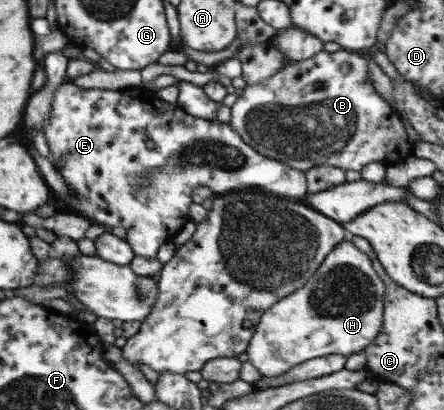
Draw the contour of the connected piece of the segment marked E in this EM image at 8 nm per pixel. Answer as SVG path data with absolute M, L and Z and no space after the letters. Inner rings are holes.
M71 82L61 84L55 92L53 92L53 99L51 99L51 116L47 121L42 122L42 135L45 142L47 142L47 149L52 156L52 165L56 171L62 176L65 184L71 187L72 196L74 200L64 200L63 204L73 208L75 215L87 219L89 222L103 225L107 230L109 228L123 228L125 230L124 241L131 247L134 256L141 258L155 258L158 248L171 240L171 238L179 232L183 224L187 222L187 209L192 203L191 193L195 188L205 186L210 188L213 193L227 193L233 190L243 190L243 188L263 188L267 192L273 194L281 194L281 196L293 196L293 198L301 198L306 193L306 180L304 171L295 170L282 162L275 161L261 154L258 154L253 148L244 144L239 135L235 134L229 126L222 124L217 120L203 120L190 116L179 109L173 103L164 102L157 98L155 90L148 90L146 87L135 86L133 88L118 89L115 91L101 90L101 89L83 89L79 86L73 85ZM145 139L149 139L155 148L147 150L145 146Z

